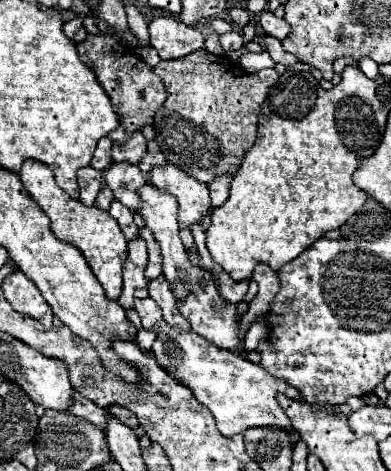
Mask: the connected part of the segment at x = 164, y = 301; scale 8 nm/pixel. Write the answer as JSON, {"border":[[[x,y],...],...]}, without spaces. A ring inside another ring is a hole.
{"border":[[[159,276],[153,282],[149,282],[149,296],[157,302],[157,306],[163,312],[165,322],[169,322],[169,326],[173,326],[173,330],[191,330],[189,322],[177,310],[175,296],[173,296],[173,292],[169,288],[169,282],[163,276]]]}

